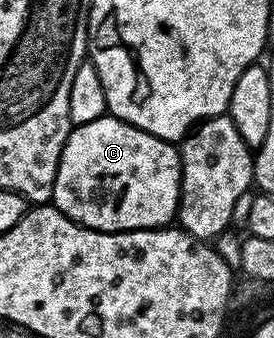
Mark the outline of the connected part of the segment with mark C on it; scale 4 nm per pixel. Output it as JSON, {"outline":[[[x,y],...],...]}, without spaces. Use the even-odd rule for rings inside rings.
{"outline":[[[110,114],[102,115],[97,121],[80,123],[72,126],[63,146],[63,152],[59,158],[57,177],[51,194],[53,205],[61,214],[67,215],[74,223],[80,223],[83,227],[92,227],[94,231],[150,231],[152,229],[163,229],[167,223],[176,218],[179,209],[179,186],[181,185],[181,165],[179,164],[180,148],[174,142],[158,139],[156,135],[145,133],[125,121],[112,117]]]}

